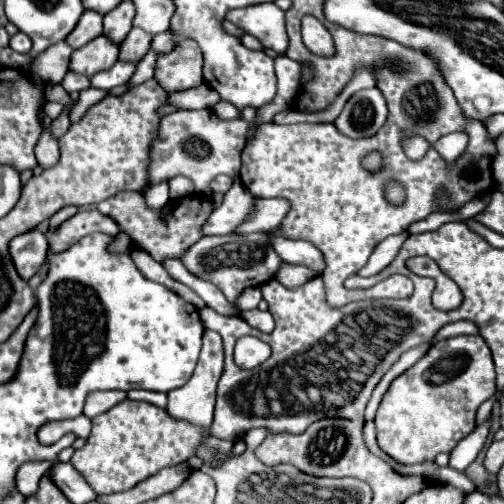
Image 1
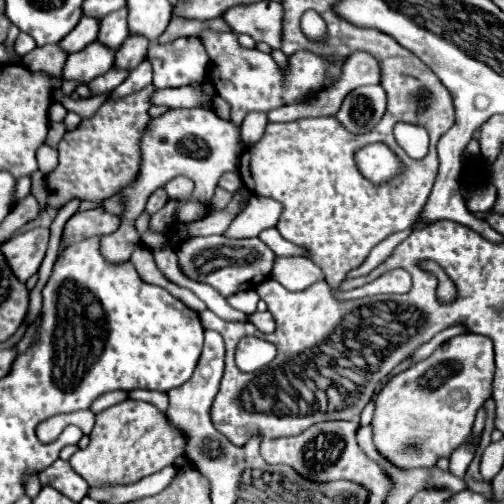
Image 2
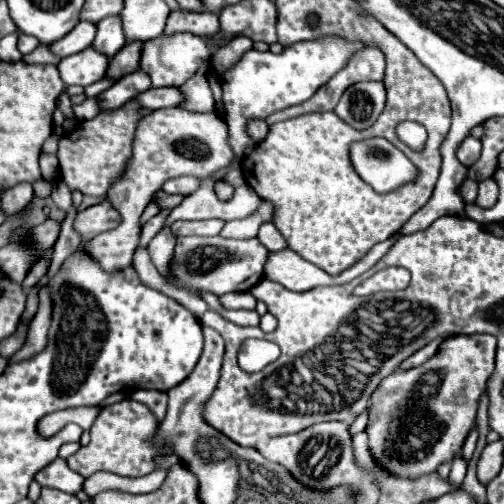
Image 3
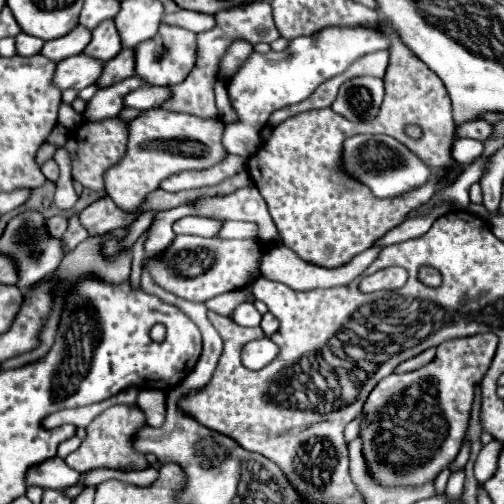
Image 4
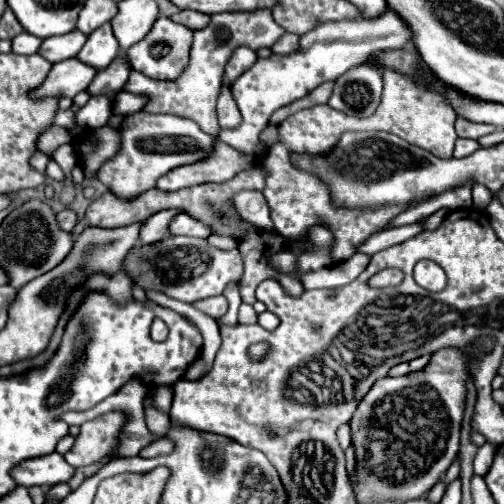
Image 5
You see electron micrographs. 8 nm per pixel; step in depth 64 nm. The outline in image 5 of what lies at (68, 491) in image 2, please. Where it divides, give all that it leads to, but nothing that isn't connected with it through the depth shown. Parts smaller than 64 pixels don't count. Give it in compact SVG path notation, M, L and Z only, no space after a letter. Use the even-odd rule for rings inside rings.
M52 452L42 458L24 460L14 472L14 480L26 488L32 486L56 486L60 482L68 482L74 476L74 468L60 456Z

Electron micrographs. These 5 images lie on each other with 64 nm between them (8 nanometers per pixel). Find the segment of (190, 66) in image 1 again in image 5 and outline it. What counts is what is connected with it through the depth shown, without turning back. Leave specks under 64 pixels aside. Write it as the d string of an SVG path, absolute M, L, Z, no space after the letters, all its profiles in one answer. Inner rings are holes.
M160 16L154 24L154 28L150 30L150 34L140 40L138 44L134 44L132 48L126 50L126 56L132 62L132 68L136 68L136 72L144 72L144 76L154 78L154 80L176 80L176 76L180 76L180 72L184 72L184 68L188 66L188 56L190 56L190 46L192 46L192 30L172 22L166 16Z

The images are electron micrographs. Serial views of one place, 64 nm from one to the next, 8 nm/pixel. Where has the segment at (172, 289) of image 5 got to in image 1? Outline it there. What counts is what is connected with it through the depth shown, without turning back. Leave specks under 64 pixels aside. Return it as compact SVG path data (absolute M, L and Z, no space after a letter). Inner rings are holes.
M252 232L252 234L228 234L228 236L204 236L182 256L182 262L198 278L216 284L228 298L228 302L236 306L236 298L244 288L260 286L272 280L284 260L272 248L266 232ZM234 262L242 262L242 266L236 266Z

